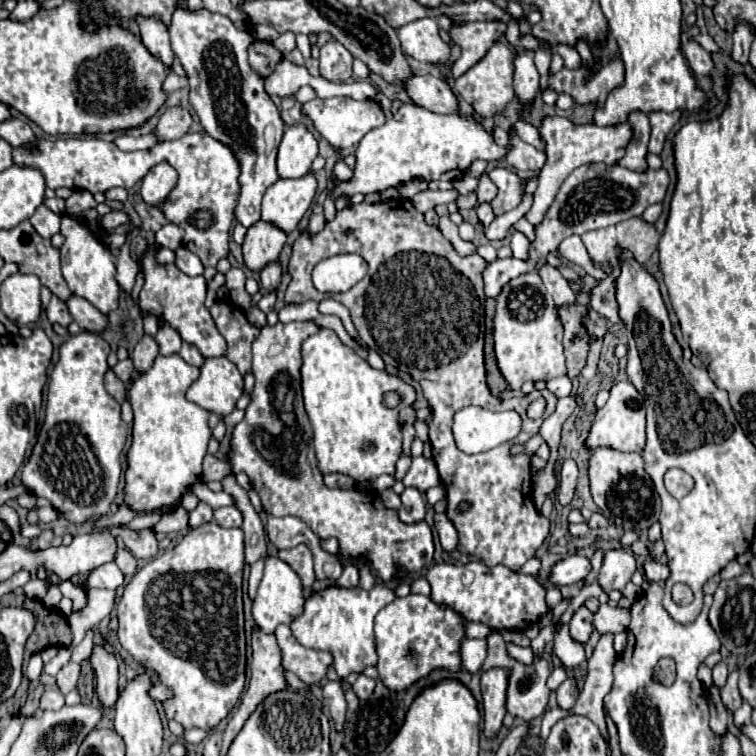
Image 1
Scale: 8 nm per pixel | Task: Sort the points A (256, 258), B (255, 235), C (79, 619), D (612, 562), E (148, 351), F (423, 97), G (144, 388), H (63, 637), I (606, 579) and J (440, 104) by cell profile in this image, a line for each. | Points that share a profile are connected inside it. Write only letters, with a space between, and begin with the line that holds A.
A B
C
D I
E
F J
G
H

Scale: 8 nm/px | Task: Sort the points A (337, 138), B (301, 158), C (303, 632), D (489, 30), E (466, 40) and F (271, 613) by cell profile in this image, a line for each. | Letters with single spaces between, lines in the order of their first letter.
A
B
C
D E
F

